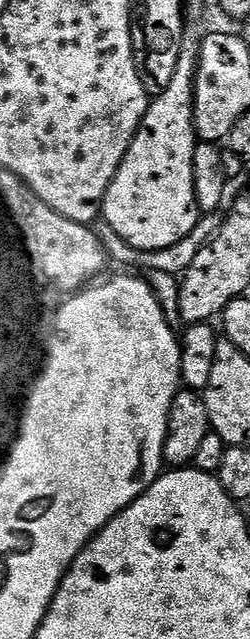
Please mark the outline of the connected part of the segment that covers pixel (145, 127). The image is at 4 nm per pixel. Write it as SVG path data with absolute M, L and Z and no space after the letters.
M184 49L177 61L177 73L169 81L169 89L154 96L147 104L147 112L141 121L135 140L129 145L109 189L101 204L101 219L133 249L156 251L177 245L181 237L193 233L199 224L201 212L195 204L193 189L193 153L197 136L195 133L195 70L199 68L199 53L195 49Z

